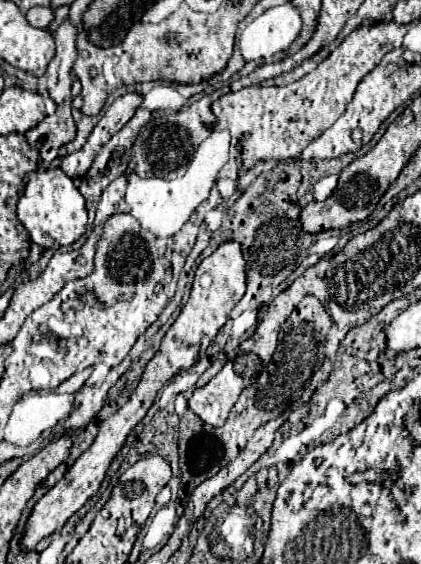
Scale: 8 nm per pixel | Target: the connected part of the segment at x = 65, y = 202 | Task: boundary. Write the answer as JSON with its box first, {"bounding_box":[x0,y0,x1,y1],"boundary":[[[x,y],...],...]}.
{"bounding_box":[17,168,87,250],"boundary":[[[59,168],[55,170],[35,170],[27,176],[25,190],[17,204],[17,218],[27,228],[31,242],[41,248],[59,250],[61,246],[69,246],[85,234],[87,226],[87,210],[85,200],[75,188],[73,180]]]}

